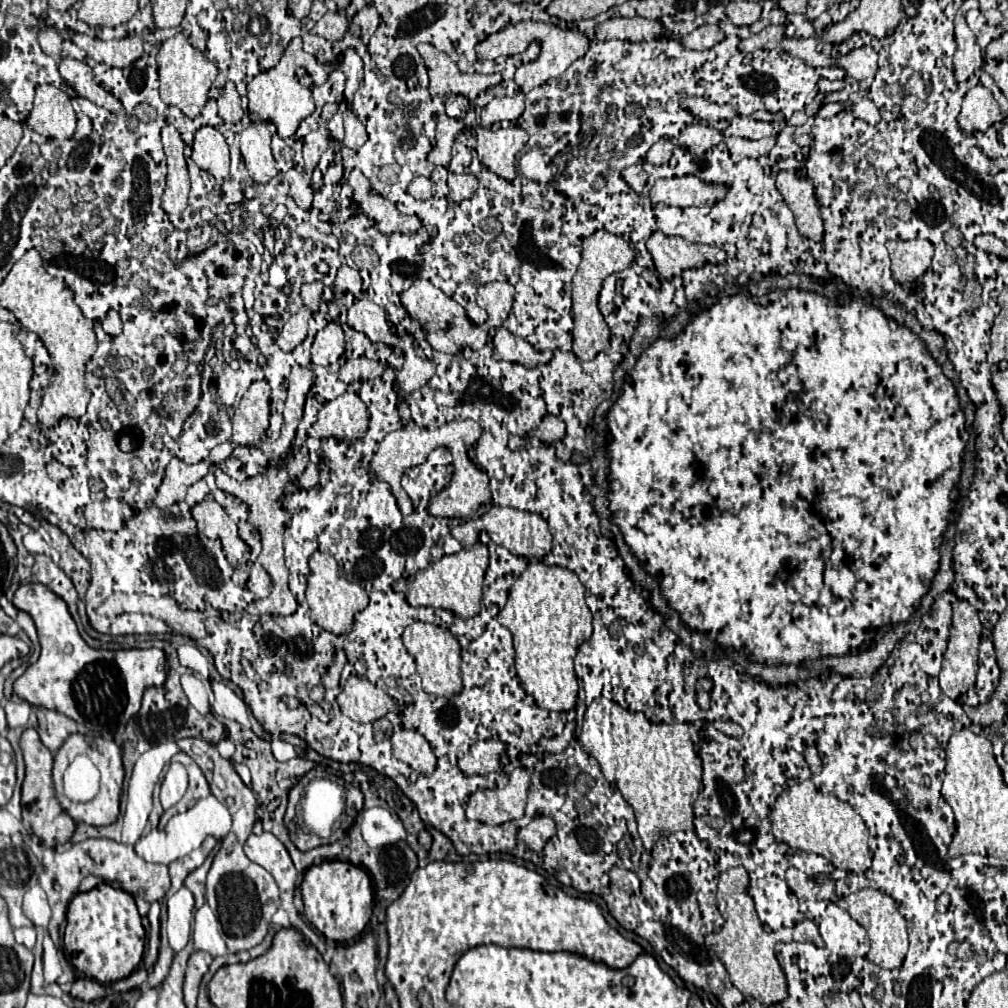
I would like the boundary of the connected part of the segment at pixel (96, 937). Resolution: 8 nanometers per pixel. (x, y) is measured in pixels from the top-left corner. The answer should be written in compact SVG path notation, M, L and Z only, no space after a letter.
M101 882L89 892L77 892L67 910L63 946L65 958L87 978L99 982L127 978L141 962L145 948L145 930L133 896L109 882Z

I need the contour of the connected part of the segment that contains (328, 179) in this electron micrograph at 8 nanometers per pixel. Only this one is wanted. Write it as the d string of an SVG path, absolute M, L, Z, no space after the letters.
M332 163L323 176L324 184L338 184L344 176L344 166L342 163Z

